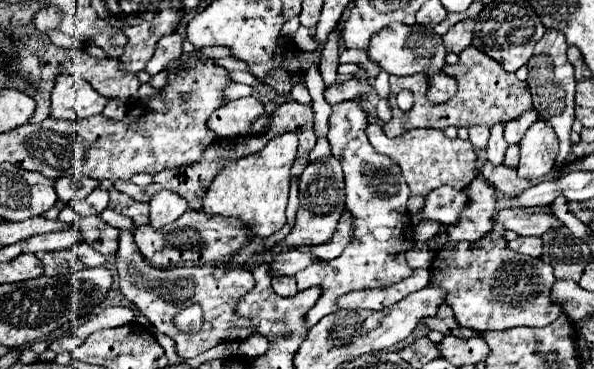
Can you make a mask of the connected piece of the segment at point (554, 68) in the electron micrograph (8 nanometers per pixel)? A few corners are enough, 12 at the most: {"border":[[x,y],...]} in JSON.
{"border":[[550,29],[528,61],[534,109],[570,155],[576,81],[564,35]]}

